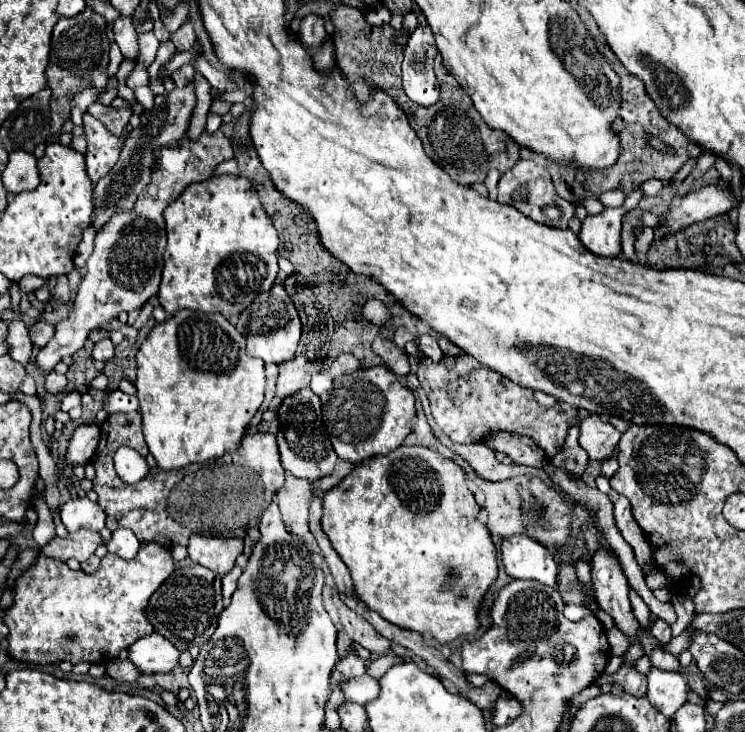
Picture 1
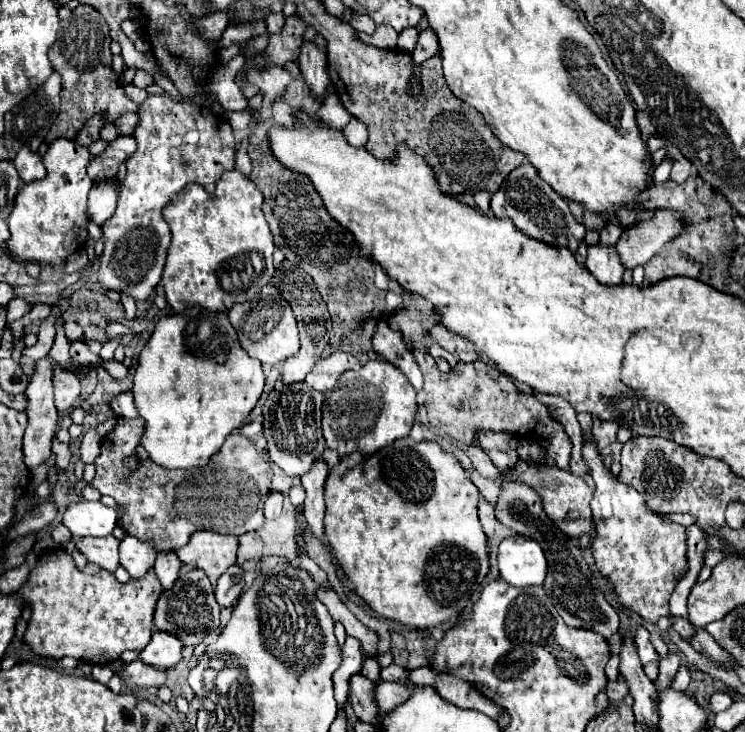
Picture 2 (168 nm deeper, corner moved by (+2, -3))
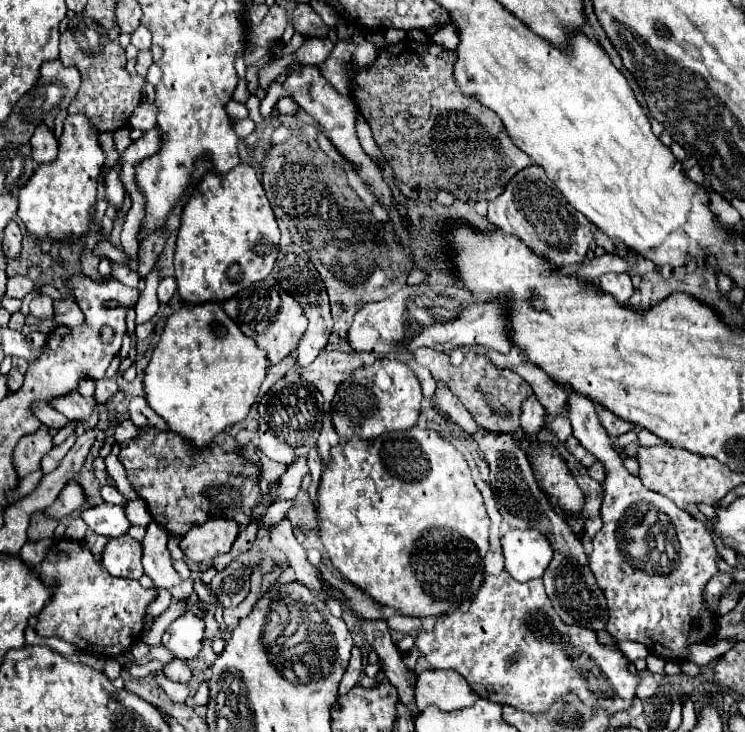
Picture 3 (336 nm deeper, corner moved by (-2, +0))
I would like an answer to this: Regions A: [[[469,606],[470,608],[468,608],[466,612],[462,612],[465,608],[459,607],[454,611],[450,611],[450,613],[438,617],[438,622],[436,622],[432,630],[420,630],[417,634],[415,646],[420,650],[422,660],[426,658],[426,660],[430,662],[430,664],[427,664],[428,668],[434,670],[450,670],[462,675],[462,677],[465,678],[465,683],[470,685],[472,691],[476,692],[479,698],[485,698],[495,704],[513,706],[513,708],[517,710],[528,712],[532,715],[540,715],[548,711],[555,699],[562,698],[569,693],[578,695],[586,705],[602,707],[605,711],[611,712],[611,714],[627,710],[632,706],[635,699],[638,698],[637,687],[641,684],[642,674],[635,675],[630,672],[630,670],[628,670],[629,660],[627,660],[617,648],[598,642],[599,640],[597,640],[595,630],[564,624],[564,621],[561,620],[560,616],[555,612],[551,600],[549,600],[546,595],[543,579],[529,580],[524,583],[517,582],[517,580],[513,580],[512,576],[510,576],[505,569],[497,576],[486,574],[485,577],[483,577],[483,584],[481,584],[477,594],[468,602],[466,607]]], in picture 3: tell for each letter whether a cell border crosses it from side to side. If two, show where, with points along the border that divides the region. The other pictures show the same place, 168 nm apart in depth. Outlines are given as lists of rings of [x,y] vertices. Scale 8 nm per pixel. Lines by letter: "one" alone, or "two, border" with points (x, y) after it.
A: one

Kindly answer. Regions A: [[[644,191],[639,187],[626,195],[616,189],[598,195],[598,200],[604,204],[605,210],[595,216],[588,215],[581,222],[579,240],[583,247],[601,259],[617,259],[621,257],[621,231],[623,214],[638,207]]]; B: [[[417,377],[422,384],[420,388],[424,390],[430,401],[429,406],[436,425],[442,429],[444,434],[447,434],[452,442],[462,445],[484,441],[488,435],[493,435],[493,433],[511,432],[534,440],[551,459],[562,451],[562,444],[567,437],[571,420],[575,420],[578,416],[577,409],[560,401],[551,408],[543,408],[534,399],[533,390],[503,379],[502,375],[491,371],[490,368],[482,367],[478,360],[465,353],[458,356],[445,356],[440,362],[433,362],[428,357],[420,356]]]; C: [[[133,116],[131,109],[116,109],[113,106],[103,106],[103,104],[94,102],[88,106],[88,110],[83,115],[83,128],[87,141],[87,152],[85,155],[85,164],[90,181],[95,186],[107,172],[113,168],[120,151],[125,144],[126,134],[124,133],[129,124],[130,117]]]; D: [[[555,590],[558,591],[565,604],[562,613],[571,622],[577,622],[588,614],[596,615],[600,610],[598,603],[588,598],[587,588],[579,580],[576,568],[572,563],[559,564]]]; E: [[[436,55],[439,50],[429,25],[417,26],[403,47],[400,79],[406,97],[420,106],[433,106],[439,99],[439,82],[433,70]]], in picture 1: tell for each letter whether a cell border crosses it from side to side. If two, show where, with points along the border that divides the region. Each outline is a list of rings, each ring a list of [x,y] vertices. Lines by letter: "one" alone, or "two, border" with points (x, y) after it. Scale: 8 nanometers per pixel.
A: two, border (626, 195), (623, 203), (618, 207), (607, 206), (605, 208)
B: one
C: two, border (87, 112), (109, 131), (117, 135), (124, 134)
D: two, border (565, 605), (572, 603), (584, 606), (592, 613)
E: one

